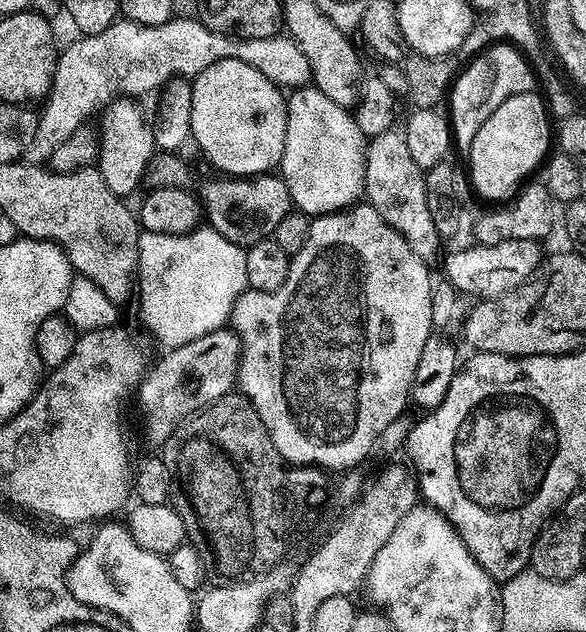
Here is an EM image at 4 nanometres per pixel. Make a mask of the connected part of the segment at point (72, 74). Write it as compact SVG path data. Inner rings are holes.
M173 17L167 23L159 25L141 25L135 21L118 19L97 34L86 34L76 38L73 45L58 54L52 87L42 106L43 111L40 110L38 114L35 136L27 145L21 160L22 164L40 166L46 164L55 150L69 141L77 129L84 126L85 118L93 112L96 114L114 97L121 94L136 97L135 95L156 92L174 77L182 76L191 79L223 58L239 58L241 62L251 63L257 70L262 71L267 79L271 79L278 88L285 91L308 86L311 81L308 52L288 35L243 40L224 33L213 32L193 17L190 19Z

